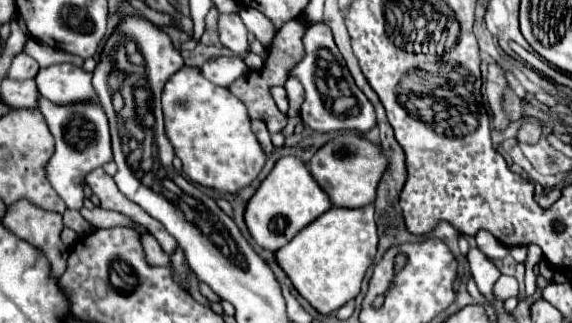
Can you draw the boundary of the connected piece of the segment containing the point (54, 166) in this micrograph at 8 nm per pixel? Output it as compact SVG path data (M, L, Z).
M39 96L37 102L51 134L55 136L55 154L47 162L47 178L55 188L55 192L65 200L67 208L81 210L85 200L83 194L85 176L97 168L103 168L107 162L113 160L107 116L99 102L75 102L61 106L43 96Z

